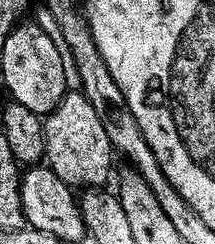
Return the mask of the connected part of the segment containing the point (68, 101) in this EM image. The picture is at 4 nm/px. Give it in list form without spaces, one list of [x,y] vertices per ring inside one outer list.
[[[81,92],[64,95],[52,113],[45,115],[42,132],[46,149],[45,165],[56,172],[60,180],[72,188],[102,188],[107,185],[110,161],[116,158],[116,154],[108,140],[108,132],[104,132],[104,124],[100,124],[100,116],[96,116],[96,108],[88,104]]]

